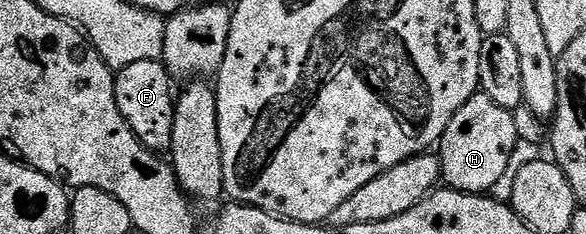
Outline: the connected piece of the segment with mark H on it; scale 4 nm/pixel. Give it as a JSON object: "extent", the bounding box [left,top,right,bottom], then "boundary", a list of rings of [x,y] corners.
{"extent":[438,93,518,195],"boundary":[[[483,93],[472,95],[470,101],[466,101],[458,113],[454,113],[450,125],[446,125],[446,133],[440,138],[438,158],[443,182],[451,190],[464,191],[468,195],[491,192],[491,187],[498,186],[503,181],[504,174],[505,179],[509,174],[516,147],[518,148],[515,114],[502,109],[502,105],[490,101],[490,97]]]}

